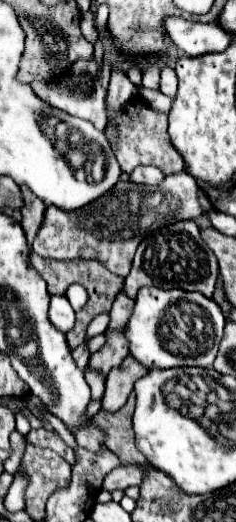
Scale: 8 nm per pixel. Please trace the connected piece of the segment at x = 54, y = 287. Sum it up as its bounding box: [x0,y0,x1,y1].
[30,253,122,349]

